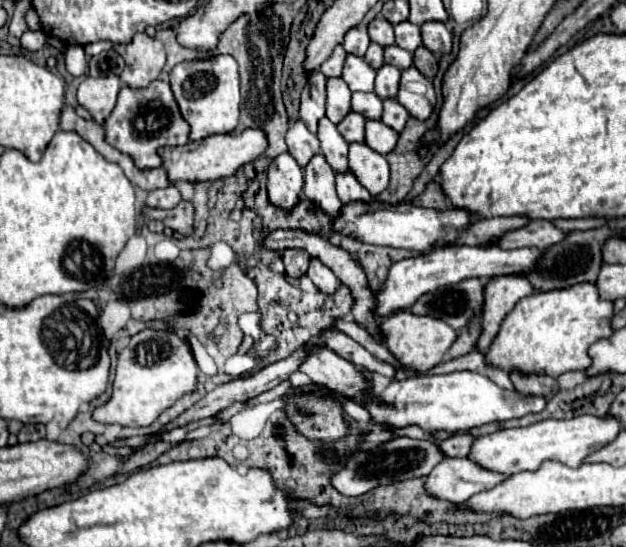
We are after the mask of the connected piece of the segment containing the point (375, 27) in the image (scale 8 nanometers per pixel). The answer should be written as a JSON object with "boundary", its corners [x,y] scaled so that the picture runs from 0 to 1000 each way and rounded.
{"boundary":[[[604,29],[588,44],[588,66],[594,77],[607,84],[626,84],[629,80],[629,55],[626,44],[617,40],[617,33]]]}

